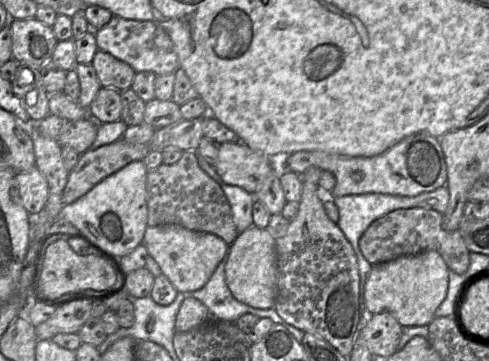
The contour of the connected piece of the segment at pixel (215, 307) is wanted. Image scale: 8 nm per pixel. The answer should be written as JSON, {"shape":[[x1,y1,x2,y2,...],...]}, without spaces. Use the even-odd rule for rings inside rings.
{"shape":[[228,251,216,267,208,282,200,289,190,292,181,292,185,297,193,297,202,302,214,318,235,322,243,314,253,314,258,318,269,318,275,324,285,327,293,337,301,342,304,331,285,322,274,308,254,308,236,300,225,281,225,264]]}

